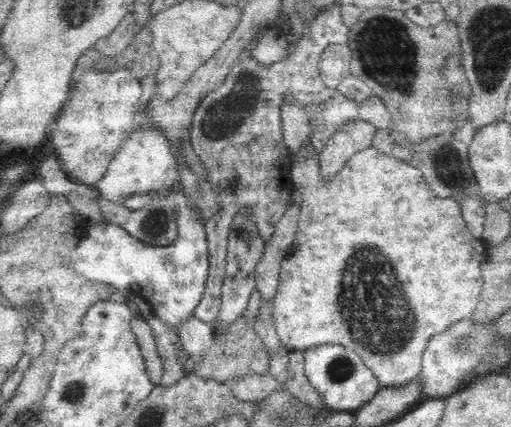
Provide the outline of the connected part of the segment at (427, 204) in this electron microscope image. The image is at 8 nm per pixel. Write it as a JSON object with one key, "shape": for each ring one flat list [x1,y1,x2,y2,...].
{"shape":[[372,146,353,154,346,161,346,166,330,179,326,179,326,176,320,174,319,170,319,151,317,149,312,154,294,160,291,164,292,181,295,187,302,191,302,210,300,210,295,240,287,248,287,254,281,262,280,284,272,301,272,317,278,336,289,351,308,350,308,348,325,344,342,345,345,348,353,349,376,375,380,389,401,388,419,376,423,352,426,350,430,338,444,332,455,322,472,316,476,310,483,286,483,274,480,274,481,266,485,260,488,246,481,239,475,238,466,226,460,212,459,202,453,198,437,197,425,181,422,171,414,164,409,165,404,160,392,158,390,155,386,156,385,153]]}

